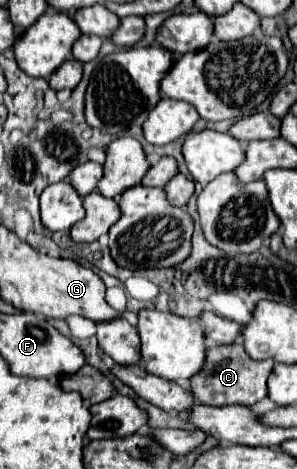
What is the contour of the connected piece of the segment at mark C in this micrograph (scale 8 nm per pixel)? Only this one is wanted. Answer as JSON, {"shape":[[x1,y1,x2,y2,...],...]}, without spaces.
{"shape":[[236,341,232,345,220,345,220,347,210,347,206,365,204,369,194,375,192,381,192,393,196,401,204,405,254,405,266,397,266,379,272,371,274,363,268,361,254,361,246,355,242,341]]}

